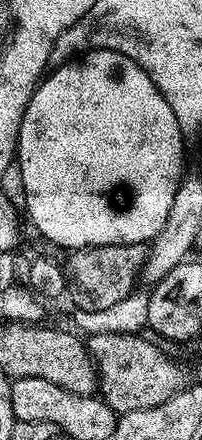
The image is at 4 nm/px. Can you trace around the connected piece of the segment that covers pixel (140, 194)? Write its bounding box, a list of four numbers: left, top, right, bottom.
[16,48,185,250]

